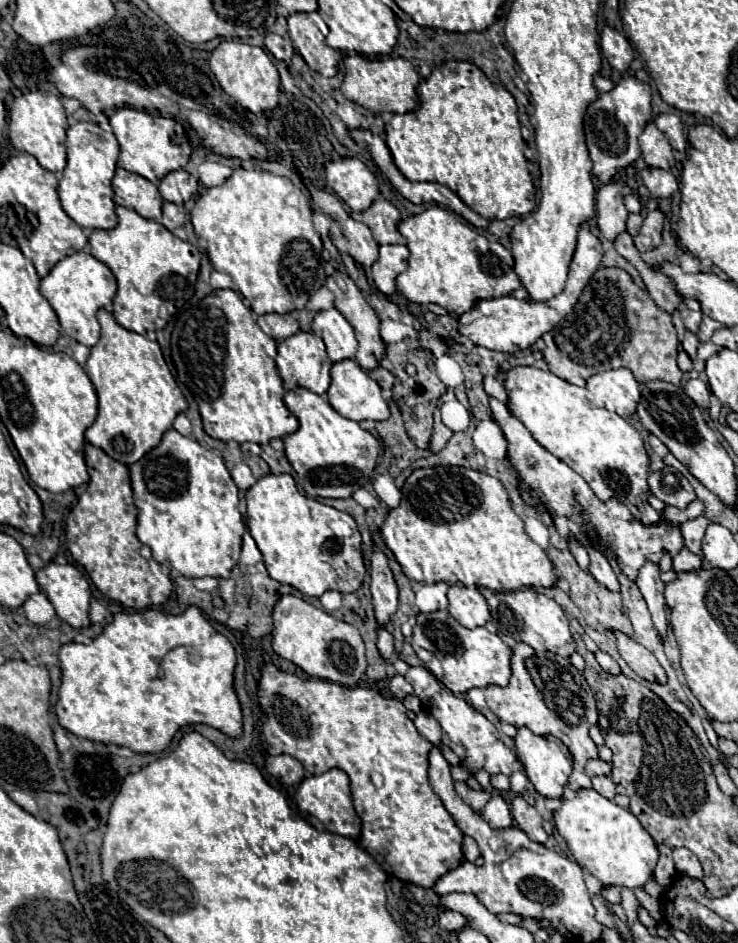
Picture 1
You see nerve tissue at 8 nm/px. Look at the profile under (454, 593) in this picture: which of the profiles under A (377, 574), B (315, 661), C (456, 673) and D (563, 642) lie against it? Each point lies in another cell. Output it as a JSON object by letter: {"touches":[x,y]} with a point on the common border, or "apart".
{"A":"apart","B":"apart","C":{"touches":[460,623]},"D":{"touches":[488,609]}}

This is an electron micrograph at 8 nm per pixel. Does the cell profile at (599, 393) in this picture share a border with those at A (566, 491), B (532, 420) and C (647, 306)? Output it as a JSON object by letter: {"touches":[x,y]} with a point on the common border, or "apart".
{"A":"apart","B":{"touches":[602,407]},"C":{"touches":[615,369]}}

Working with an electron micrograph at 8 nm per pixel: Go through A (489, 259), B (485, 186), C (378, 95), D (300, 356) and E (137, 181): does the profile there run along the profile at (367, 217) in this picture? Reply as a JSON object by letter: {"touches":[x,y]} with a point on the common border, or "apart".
{"A":{"touches":[400,232]},"B":"apart","C":"apart","D":"apart","E":"apart"}

